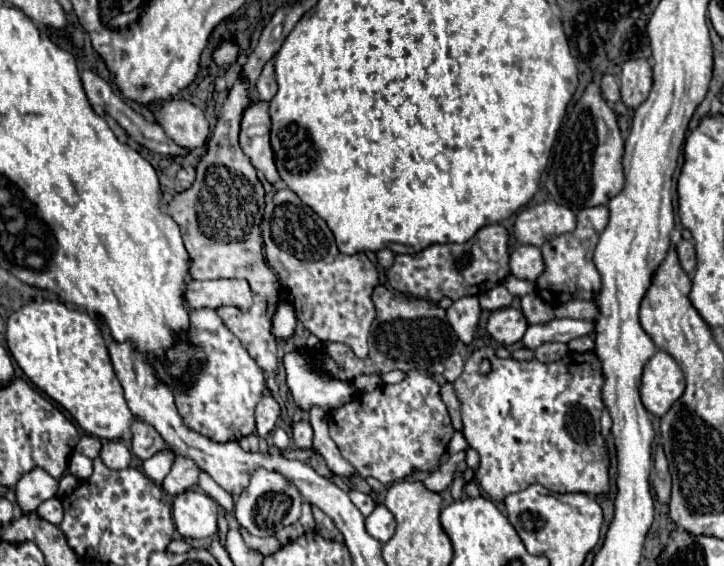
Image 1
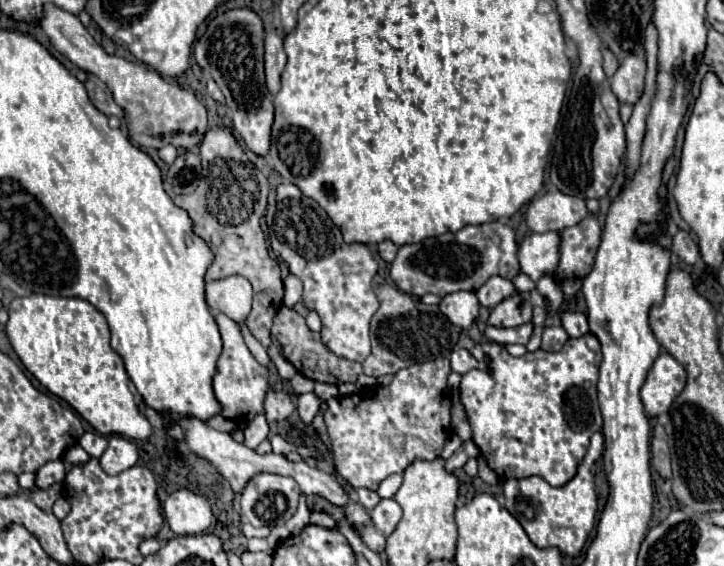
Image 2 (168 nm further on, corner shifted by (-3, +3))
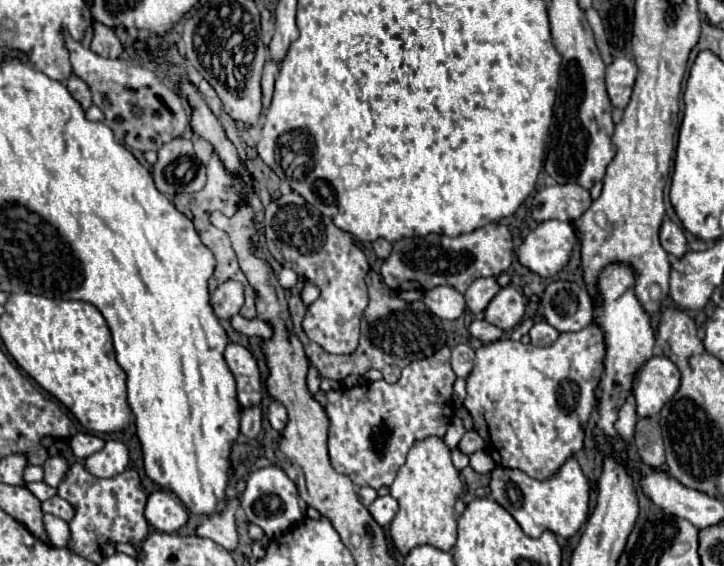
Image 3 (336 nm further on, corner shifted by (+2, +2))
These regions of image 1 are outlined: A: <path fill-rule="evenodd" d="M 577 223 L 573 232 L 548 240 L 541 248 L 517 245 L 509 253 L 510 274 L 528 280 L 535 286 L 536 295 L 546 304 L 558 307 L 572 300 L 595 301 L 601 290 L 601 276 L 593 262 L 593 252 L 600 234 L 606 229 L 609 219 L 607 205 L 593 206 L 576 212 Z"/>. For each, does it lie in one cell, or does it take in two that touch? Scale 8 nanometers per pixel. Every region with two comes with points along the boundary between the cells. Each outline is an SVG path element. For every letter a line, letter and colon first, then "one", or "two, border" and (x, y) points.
A: two, border (541, 248), (543, 269), (533, 283)

